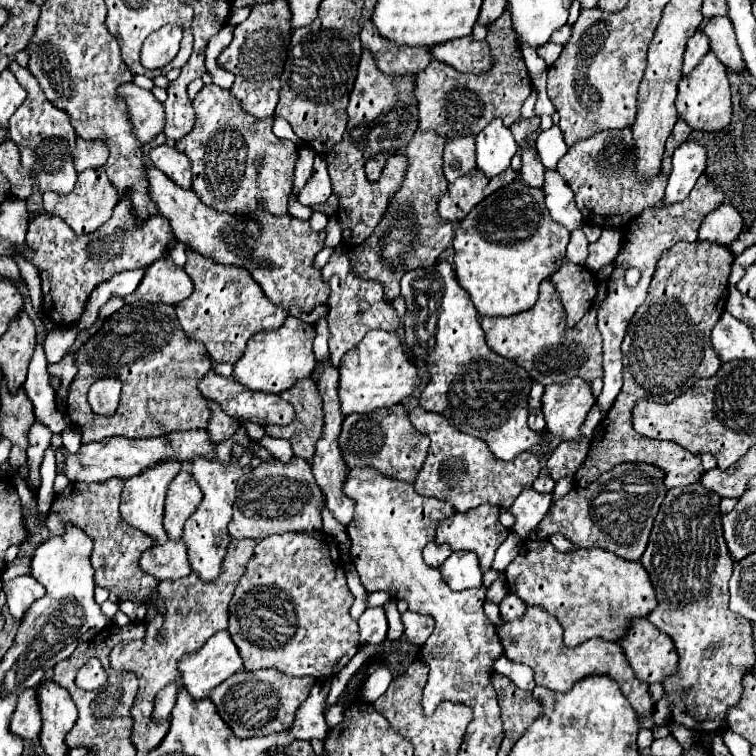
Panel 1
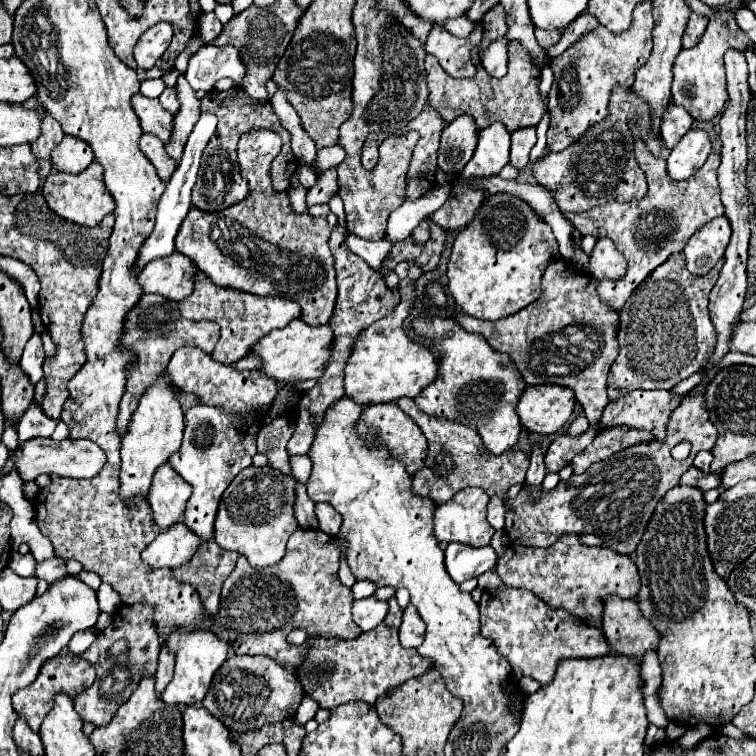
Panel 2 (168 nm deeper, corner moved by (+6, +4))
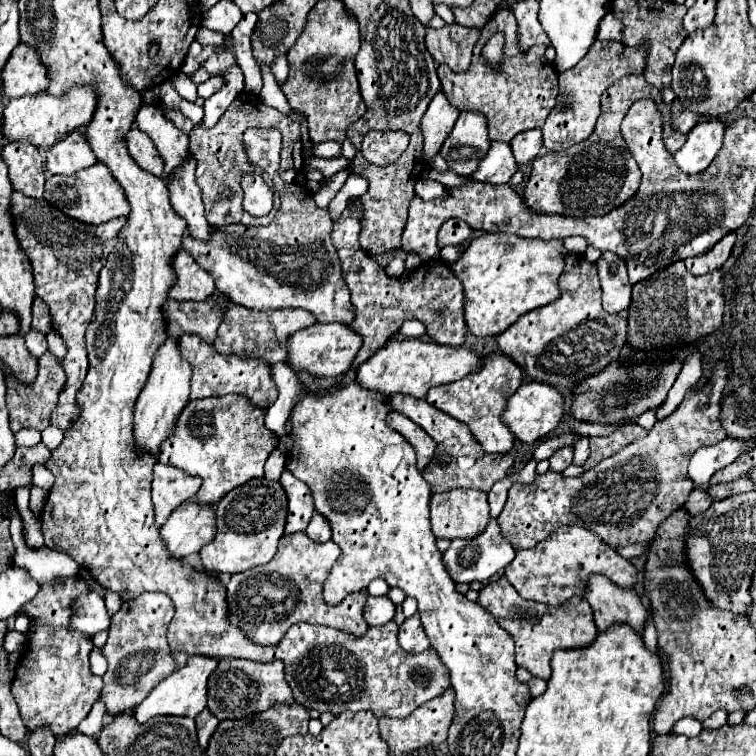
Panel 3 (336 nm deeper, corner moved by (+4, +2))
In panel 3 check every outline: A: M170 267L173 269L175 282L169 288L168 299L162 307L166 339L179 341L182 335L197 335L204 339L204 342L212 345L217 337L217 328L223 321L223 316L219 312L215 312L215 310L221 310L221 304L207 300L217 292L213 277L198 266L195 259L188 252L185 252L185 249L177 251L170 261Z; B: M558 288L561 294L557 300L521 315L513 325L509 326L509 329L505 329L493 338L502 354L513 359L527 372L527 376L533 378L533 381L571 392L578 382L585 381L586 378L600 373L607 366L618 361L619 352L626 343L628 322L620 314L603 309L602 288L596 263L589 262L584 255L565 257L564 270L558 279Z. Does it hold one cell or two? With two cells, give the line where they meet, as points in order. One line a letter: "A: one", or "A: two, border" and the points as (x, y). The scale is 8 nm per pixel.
A: two, border (168, 299), (187, 300), (206, 300)
B: one

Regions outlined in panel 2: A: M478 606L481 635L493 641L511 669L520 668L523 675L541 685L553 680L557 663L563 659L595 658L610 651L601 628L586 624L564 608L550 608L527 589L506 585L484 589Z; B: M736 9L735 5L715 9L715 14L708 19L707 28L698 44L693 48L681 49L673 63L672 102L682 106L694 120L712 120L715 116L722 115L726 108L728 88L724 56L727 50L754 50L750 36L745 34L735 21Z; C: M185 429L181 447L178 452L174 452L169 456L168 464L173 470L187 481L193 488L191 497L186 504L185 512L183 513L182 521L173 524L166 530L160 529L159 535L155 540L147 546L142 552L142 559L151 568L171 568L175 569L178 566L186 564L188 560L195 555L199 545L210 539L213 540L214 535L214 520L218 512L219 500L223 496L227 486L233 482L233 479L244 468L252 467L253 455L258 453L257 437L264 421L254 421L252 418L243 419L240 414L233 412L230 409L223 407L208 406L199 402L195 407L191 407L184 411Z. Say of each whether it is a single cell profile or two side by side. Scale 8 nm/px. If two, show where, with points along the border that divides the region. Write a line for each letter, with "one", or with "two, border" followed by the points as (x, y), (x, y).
A: one
B: one
C: two, border (182, 520), (193, 532), (202, 542)

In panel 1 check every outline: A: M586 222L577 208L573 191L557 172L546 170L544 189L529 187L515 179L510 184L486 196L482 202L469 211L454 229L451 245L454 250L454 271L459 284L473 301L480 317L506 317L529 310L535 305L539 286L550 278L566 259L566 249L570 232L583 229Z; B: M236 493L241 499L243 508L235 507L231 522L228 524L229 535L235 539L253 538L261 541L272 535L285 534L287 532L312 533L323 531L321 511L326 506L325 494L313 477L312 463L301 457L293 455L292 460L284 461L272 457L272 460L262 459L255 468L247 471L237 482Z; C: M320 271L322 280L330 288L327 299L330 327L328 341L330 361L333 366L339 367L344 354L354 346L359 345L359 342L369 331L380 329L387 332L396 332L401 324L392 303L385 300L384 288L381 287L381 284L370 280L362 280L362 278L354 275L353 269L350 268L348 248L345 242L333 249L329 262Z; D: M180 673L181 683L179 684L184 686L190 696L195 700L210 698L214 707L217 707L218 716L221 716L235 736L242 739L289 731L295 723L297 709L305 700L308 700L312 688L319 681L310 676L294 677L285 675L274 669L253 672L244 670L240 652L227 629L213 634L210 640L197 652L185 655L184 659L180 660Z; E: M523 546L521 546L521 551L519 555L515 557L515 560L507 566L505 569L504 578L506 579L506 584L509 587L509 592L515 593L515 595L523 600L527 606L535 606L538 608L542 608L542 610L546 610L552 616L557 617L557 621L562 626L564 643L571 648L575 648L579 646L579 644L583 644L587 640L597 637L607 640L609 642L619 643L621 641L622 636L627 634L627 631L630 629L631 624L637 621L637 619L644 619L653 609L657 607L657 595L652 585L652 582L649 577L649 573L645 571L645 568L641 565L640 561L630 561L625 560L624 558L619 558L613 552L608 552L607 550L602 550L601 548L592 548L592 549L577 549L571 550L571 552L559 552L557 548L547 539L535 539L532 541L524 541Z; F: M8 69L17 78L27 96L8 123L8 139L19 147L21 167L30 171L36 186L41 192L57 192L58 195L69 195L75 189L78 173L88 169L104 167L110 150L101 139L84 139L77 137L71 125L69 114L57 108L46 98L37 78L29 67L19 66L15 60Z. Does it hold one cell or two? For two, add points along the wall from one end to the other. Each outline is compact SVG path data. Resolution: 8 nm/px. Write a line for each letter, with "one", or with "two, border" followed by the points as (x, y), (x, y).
A: two, border (544, 189), (548, 214), (569, 233)
B: one
C: one
D: two, border (242, 669), (239, 669), (219, 683), (208, 694), (208, 697)
E: one
F: two, border (78, 137), (75, 141), (73, 152), (73, 165), (78, 172)

